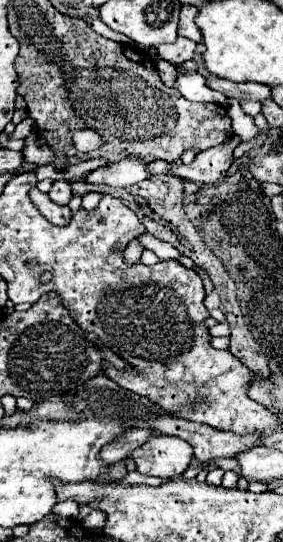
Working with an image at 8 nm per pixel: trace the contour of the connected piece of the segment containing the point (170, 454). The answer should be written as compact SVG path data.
M154 436L148 444L132 452L136 470L148 476L176 478L180 476L192 460L192 446L178 436Z

